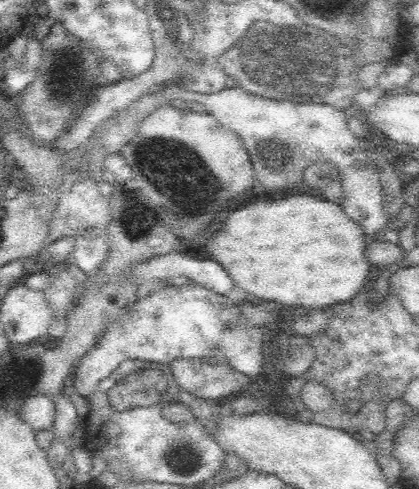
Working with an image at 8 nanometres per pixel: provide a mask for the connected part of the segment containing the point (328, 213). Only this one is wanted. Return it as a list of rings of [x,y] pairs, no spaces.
[[[297,194],[281,200],[257,200],[235,210],[223,228],[209,238],[205,250],[211,254],[211,260],[223,264],[239,294],[245,290],[253,294],[249,298],[261,298],[265,302],[273,300],[277,306],[325,308],[353,300],[361,292],[361,286],[365,286],[371,268],[371,262],[365,258],[367,242],[361,224],[351,220],[337,202]]]

